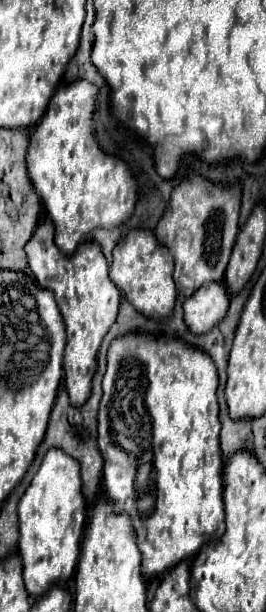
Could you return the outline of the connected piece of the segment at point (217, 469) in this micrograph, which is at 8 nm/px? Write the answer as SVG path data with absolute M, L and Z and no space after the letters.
M130 331L122 337L116 337L108 349L106 355L106 373L102 379L102 401L100 401L100 409L98 409L98 447L104 459L104 469L102 469L102 487L106 491L106 495L116 503L116 507L122 513L128 513L128 517L134 523L136 529L136 539L138 539L138 549L142 553L142 573L146 577L152 575L160 575L166 573L168 569L172 569L178 561L196 555L200 551L200 547L204 543L212 543L218 541L218 537L222 537L224 533L224 503L222 503L222 467L224 467L224 457L220 451L220 419L218 419L218 397L216 397L216 389L218 389L218 373L216 373L216 365L210 359L208 353L194 349L190 345L186 345L182 339L178 337L156 337L156 335L144 335L144 333L136 333Z

